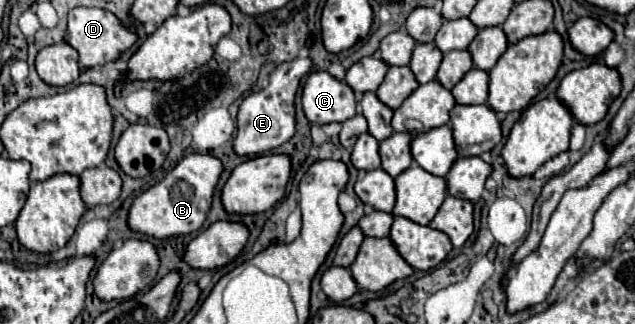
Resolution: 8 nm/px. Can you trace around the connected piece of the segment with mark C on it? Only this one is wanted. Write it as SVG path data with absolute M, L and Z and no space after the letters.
M326 71L312 73L302 89L302 109L310 123L344 123L356 113L354 91Z

